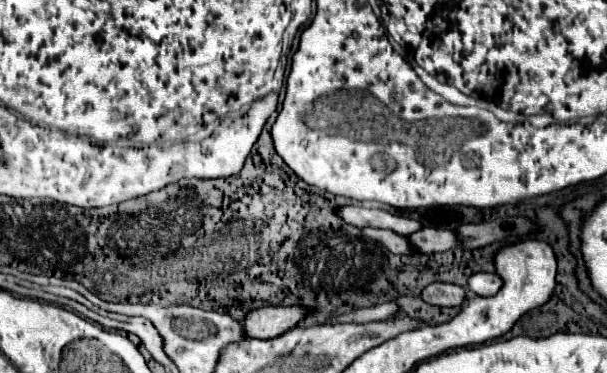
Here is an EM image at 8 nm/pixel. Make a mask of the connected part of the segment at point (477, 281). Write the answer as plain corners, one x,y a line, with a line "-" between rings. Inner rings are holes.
475,273
467,281
469,289
481,297
493,297
503,287
503,279
497,273

